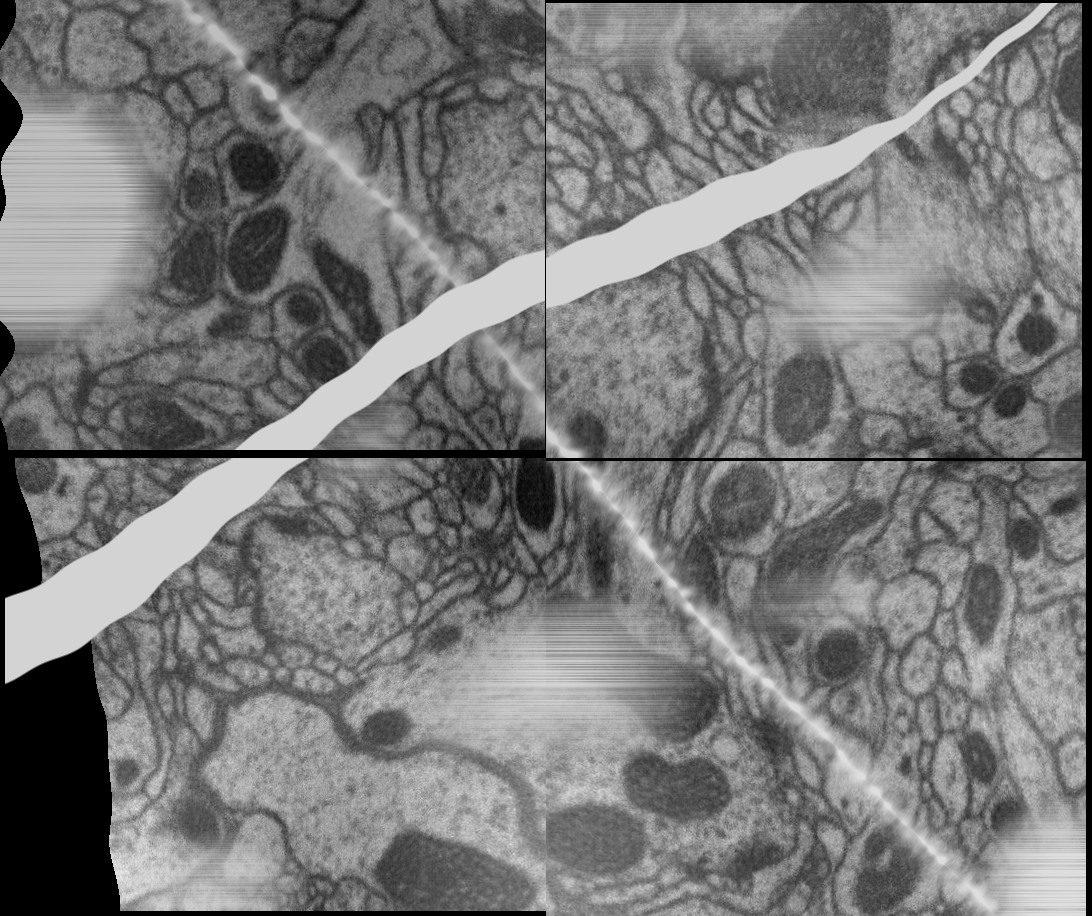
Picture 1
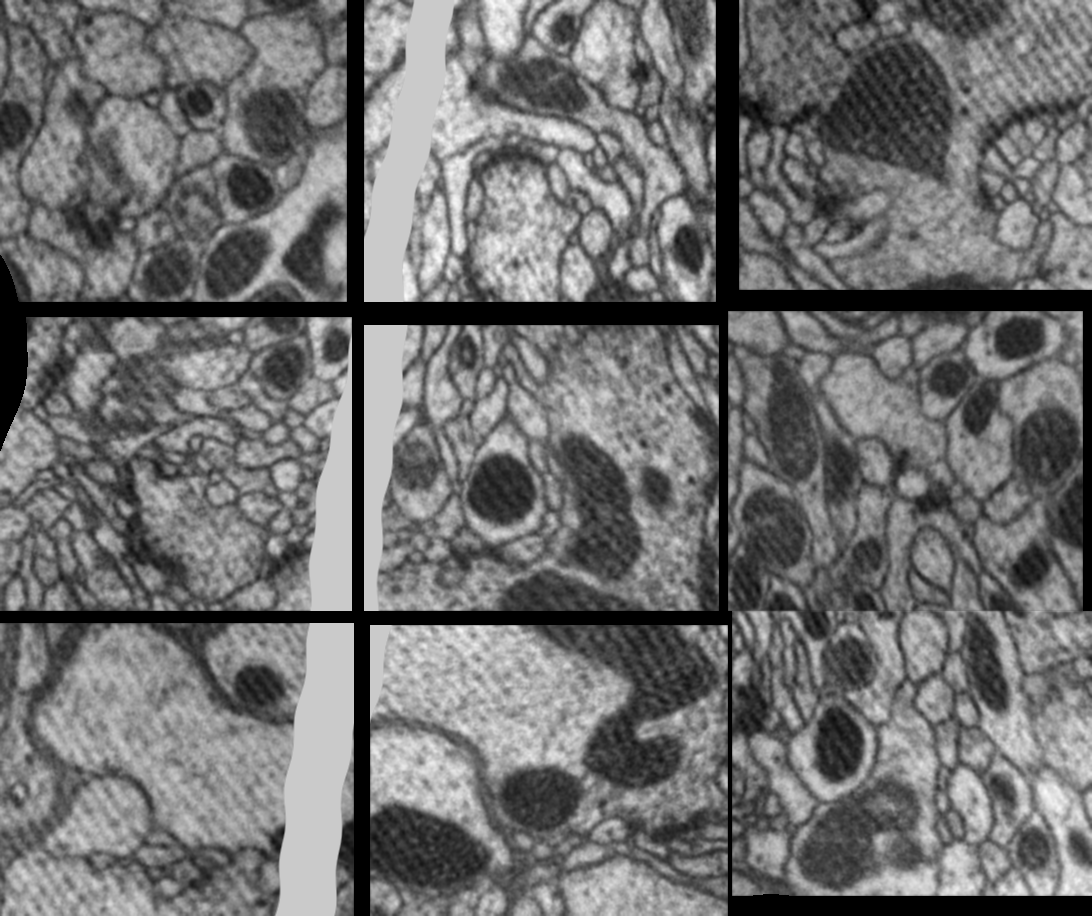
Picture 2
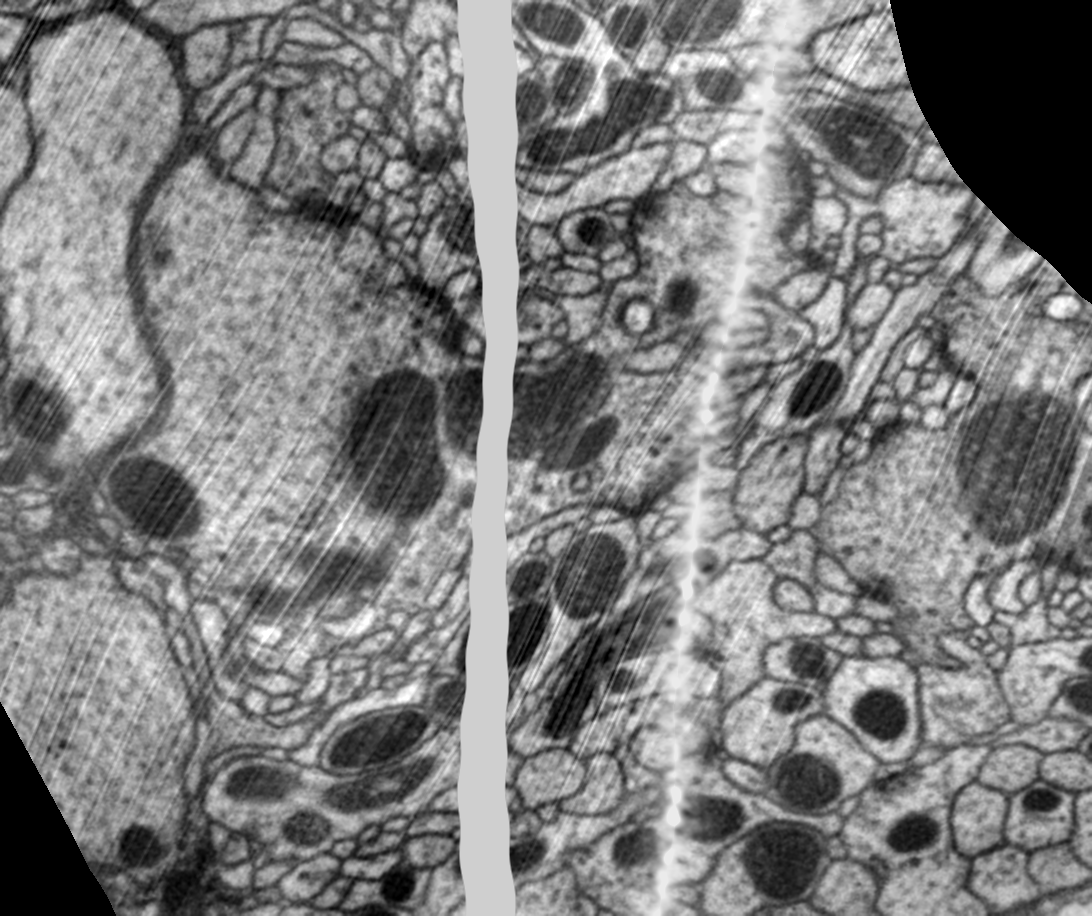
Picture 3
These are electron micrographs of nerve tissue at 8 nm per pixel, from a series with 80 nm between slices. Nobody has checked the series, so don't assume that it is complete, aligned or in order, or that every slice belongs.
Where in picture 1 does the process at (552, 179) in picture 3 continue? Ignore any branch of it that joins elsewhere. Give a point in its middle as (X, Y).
(433, 404)

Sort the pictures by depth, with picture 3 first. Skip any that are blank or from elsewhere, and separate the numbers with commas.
3, 2, 1

